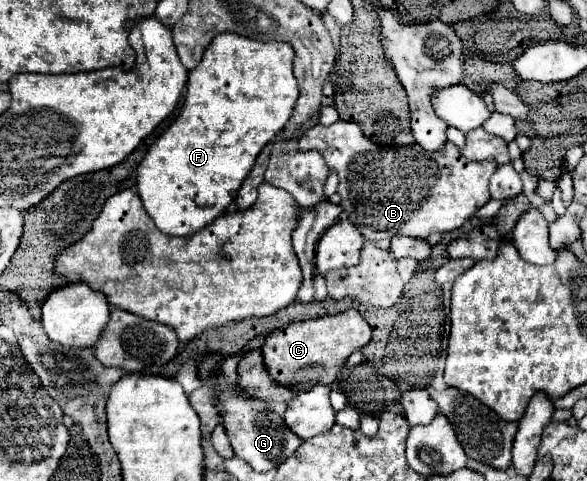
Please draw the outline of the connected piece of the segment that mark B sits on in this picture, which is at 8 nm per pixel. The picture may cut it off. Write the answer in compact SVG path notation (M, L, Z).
M337 120L331 126L315 124L299 138L299 150L317 150L329 170L339 176L337 194L341 196L341 206L349 214L349 222L355 224L367 240L393 236L427 238L435 232L451 232L489 202L489 178L497 170L495 160L465 160L451 142L447 142L441 152L427 152L419 148L419 144L381 146L355 154L335 148L333 130L353 128L359 126L345 120Z

